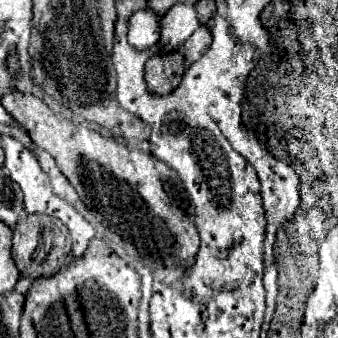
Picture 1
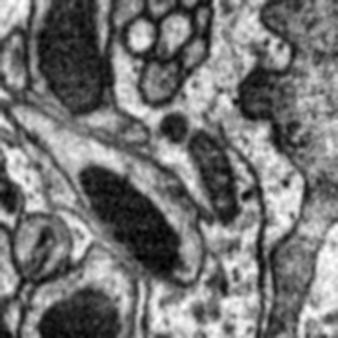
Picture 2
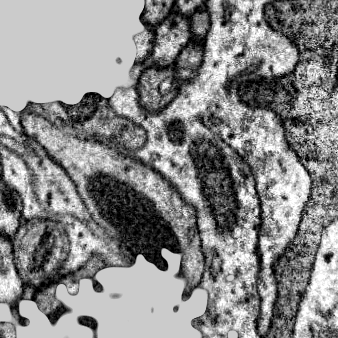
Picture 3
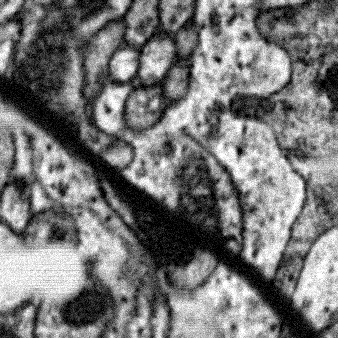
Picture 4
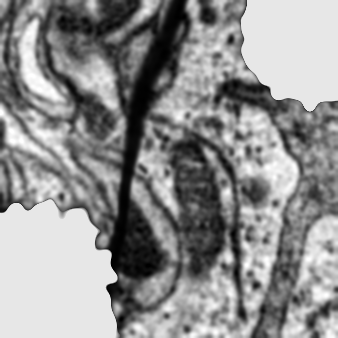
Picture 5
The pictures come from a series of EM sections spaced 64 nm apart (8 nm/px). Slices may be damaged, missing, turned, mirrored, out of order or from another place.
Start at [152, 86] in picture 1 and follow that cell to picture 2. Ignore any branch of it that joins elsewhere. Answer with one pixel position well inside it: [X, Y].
[159, 82]

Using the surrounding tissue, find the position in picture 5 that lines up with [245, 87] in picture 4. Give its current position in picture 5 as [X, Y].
[239, 71]

